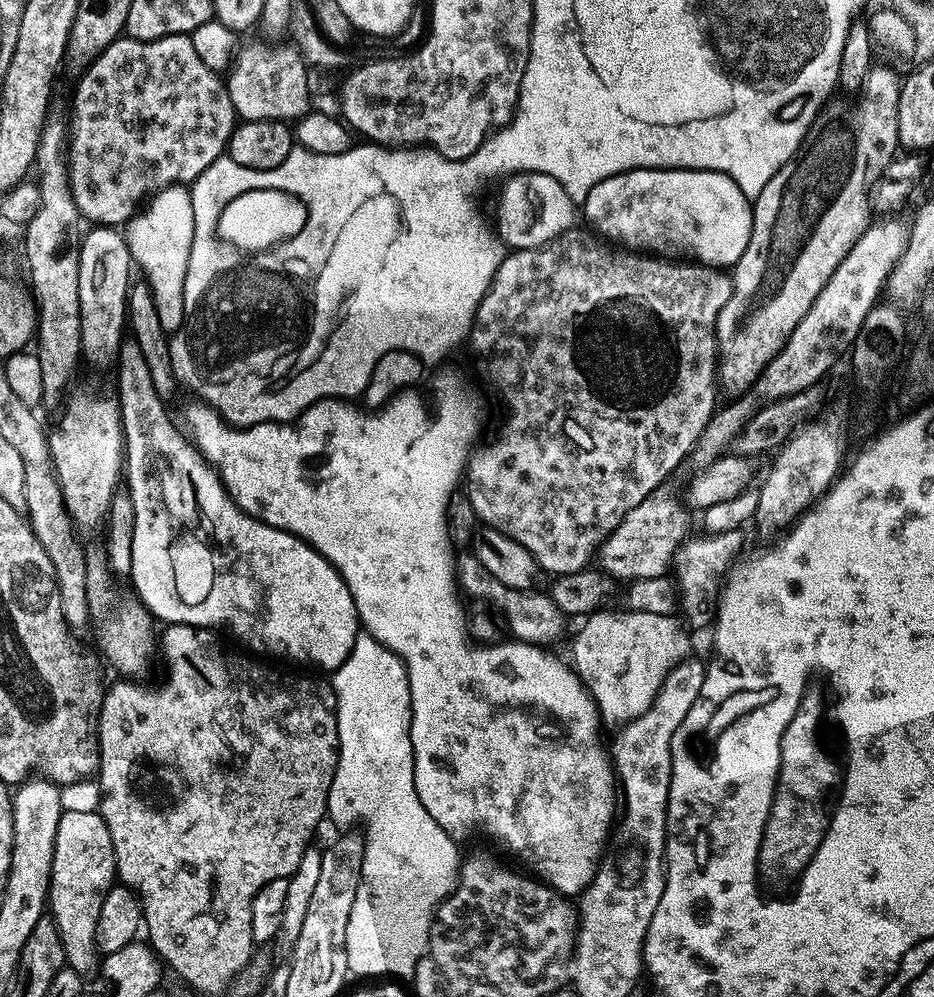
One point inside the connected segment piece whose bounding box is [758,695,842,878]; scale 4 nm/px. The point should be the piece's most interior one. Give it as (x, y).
(795, 825)

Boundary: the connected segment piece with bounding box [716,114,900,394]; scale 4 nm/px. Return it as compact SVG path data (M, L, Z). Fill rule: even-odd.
M824 114L817 116L808 133L804 135L804 141L800 143L800 149L796 151L796 155L793 156L790 162L786 162L786 166L782 166L782 170L778 170L778 174L774 174L774 178L770 178L770 182L766 182L762 194L754 197L750 242L746 246L742 258L734 266L734 271L731 273L732 293L726 302L726 306L722 306L722 310L716 319L718 384L721 389L724 387L726 391L734 392L732 394L743 394L752 387L759 378L760 372L782 350L784 344L790 338L791 332L798 326L799 320L810 310L811 304L818 298L818 294L822 293L823 287L826 286L827 280L834 274L839 263L846 258L846 254L850 253L851 247L858 242L863 232L873 223L872 200L868 195L871 192L873 195L874 189L879 185L888 163L897 159L897 145L900 143L898 128L892 128L892 132L884 132L884 136L868 136L868 128L864 128L864 136L860 136L860 128L855 125L855 119L849 118L848 121L827 120L826 116Z

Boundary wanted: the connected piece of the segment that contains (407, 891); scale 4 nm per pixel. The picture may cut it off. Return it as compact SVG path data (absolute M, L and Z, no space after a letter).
M357 638L350 654L346 658L348 668L335 669L330 683L332 691L340 688L340 695L336 697L336 721L338 722L338 734L340 735L340 757L338 766L334 774L334 782L330 786L328 795L328 812L334 814L339 808L348 808L348 812L356 820L364 823L364 844L362 840L362 874L360 875L360 885L354 898L354 906L350 906L350 922L346 926L346 958L348 959L348 970L353 977L355 976L382 976L378 978L398 978L394 976L415 977L416 964L424 957L428 947L428 931L432 929L432 922L436 907L444 901L453 888L456 886L460 865L462 863L462 852L456 849L457 841L448 835L430 814L426 814L426 806L416 793L414 786L414 750L408 737L408 725L412 719L412 699L410 698L410 686L408 685L408 675L404 669L404 663L399 656L387 648L385 644L379 644L377 640L371 638Z

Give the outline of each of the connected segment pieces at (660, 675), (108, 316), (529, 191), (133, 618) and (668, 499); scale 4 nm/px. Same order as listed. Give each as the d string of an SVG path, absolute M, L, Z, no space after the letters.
M629 610L606 611L593 612L581 623L585 624L581 626L580 633L577 634L576 641L572 644L570 664L592 696L592 701L596 703L596 711L599 712L601 721L607 727L609 724L613 730L616 730L625 724L632 723L642 714L646 714L646 710L650 710L670 669L675 668L689 655L688 636L680 629L675 615L663 616Z
M96 226L93 232L83 237L80 242L80 265L78 266L78 302L80 303L80 321L82 334L80 346L85 361L90 360L100 368L113 367L117 361L120 343L126 336L126 317L128 315L128 293L130 279L128 275L134 272L134 261L128 249L127 239L120 236L115 227Z
M521 172L509 177L500 194L500 225L504 242L517 251L540 248L575 227L578 206L557 179L541 172Z
M93 559L88 565L88 615L90 617L91 627L96 627L96 640L100 643L99 651L104 651L103 659L113 664L120 672L125 672L125 677L136 678L139 672L144 672L148 668L148 663L152 660L152 651L158 648L158 632L152 629L154 625L154 617L135 591L129 590L127 587L119 588L118 585L112 584L114 581L113 573L108 567L107 559Z
M662 486L652 493L652 500L645 499L634 510L630 510L630 514L622 518L620 525L601 544L598 553L599 567L620 582L621 580L633 582L665 575L669 571L668 566L670 568L674 557L681 551L689 535L687 534L689 509L681 497L680 500L668 486Z

